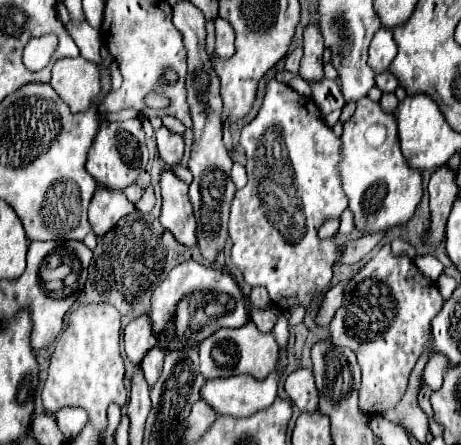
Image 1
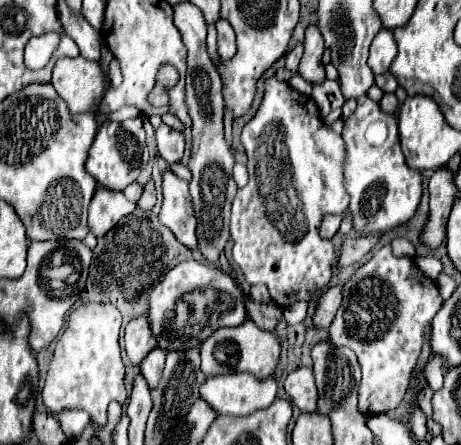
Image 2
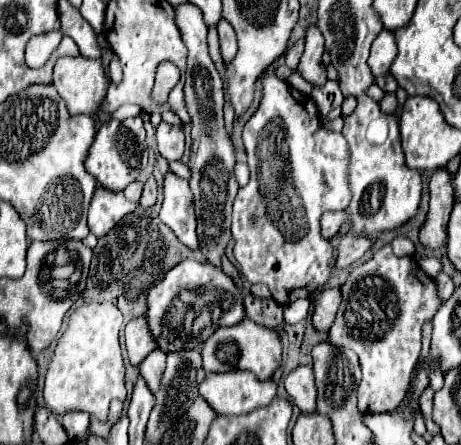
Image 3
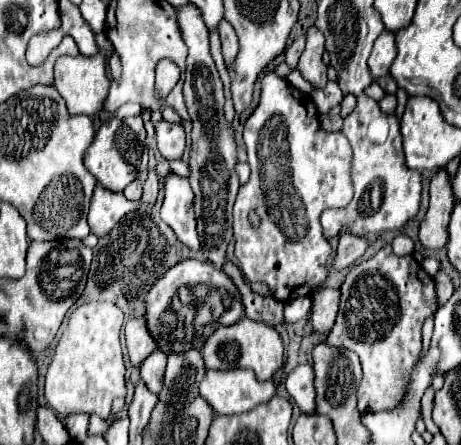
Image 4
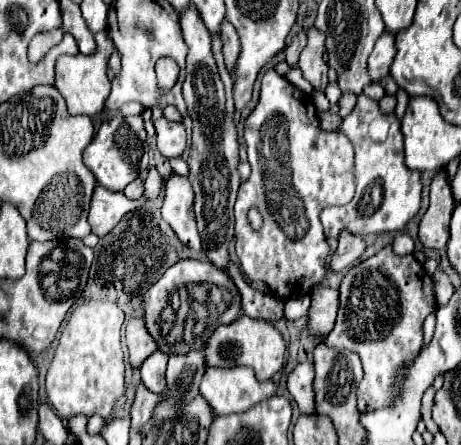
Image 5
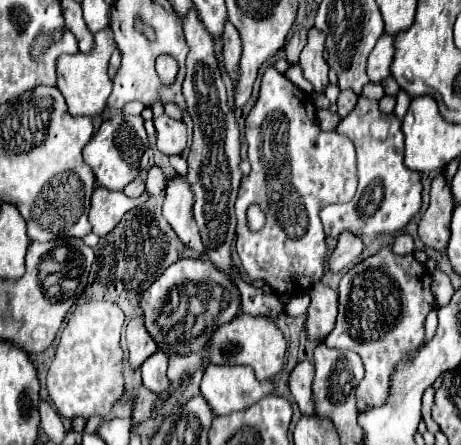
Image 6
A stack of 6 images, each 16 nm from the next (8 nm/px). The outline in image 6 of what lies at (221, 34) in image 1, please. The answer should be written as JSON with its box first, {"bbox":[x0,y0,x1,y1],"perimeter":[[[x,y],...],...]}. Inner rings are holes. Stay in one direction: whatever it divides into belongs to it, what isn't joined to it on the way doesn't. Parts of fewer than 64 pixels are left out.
{"bbox":[222,24,242,90],"perimeter":[[[226,24],[224,28],[224,40],[222,40],[222,54],[224,54],[224,68],[232,80],[232,86],[236,90],[236,80],[240,76],[240,54],[242,54],[242,40],[234,24]]]}

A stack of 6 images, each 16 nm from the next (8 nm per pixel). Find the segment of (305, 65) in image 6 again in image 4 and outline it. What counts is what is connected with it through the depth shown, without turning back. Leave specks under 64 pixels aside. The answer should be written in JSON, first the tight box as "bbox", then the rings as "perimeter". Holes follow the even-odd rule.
{"bbox":[298,28,328,88],"perimeter":[[[308,28],[306,32],[306,48],[300,56],[300,62],[298,62],[298,70],[302,72],[302,76],[314,86],[314,88],[324,88],[328,78],[326,78],[326,72],[328,72],[328,66],[324,64],[322,60],[322,54],[324,54],[324,34],[316,28]]]}

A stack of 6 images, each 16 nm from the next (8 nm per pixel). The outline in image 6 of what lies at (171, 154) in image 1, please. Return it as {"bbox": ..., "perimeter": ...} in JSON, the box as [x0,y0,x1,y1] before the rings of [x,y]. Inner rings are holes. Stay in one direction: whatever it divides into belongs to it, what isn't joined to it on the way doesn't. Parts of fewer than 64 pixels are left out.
{"bbox":[154,114,188,154],"perimeter":[[[166,114],[154,120],[156,134],[158,134],[158,150],[164,154],[182,154],[186,140],[188,140],[188,126],[182,120],[174,120]]]}

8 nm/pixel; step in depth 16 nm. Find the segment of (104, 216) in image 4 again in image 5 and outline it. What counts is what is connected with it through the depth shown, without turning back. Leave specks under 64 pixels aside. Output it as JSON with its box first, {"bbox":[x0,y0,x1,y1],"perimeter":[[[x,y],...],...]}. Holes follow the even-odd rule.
{"bbox":[88,186,140,236],"perimeter":[[[96,186],[92,204],[90,204],[90,214],[88,214],[92,232],[96,236],[106,236],[122,220],[126,212],[138,206],[140,206],[140,200],[130,200],[124,196],[124,192],[112,192]]]}

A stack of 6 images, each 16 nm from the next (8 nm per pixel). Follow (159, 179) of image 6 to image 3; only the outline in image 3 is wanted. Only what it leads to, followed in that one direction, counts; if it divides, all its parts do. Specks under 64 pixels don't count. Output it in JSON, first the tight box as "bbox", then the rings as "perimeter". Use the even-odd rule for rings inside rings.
{"bbox":[140,174,158,208],"perimeter":[[[150,174],[150,178],[148,178],[146,184],[144,184],[144,194],[142,194],[142,198],[140,198],[140,204],[142,204],[144,208],[150,208],[150,206],[156,202],[156,196],[158,196],[158,184],[156,184],[154,174]]]}

